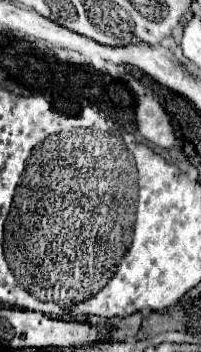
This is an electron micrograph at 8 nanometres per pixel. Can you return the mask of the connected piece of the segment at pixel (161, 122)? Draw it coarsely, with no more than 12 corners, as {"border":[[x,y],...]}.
{"border":[[154,97],[136,105],[140,135],[162,149],[176,143],[168,113]]}

